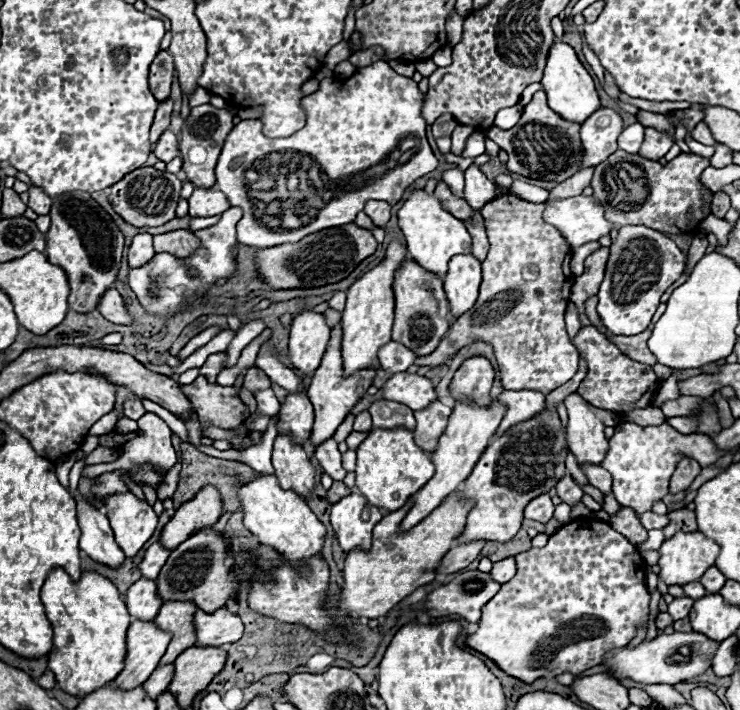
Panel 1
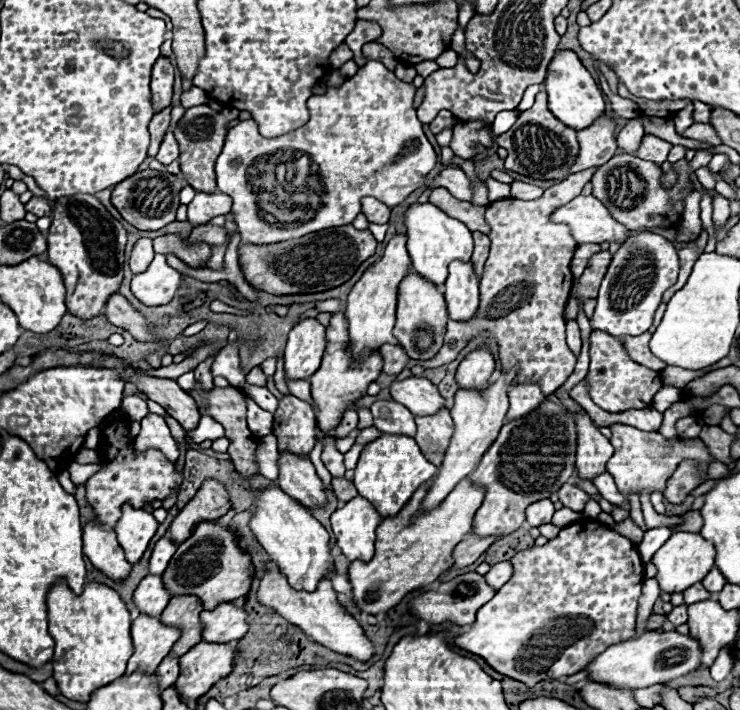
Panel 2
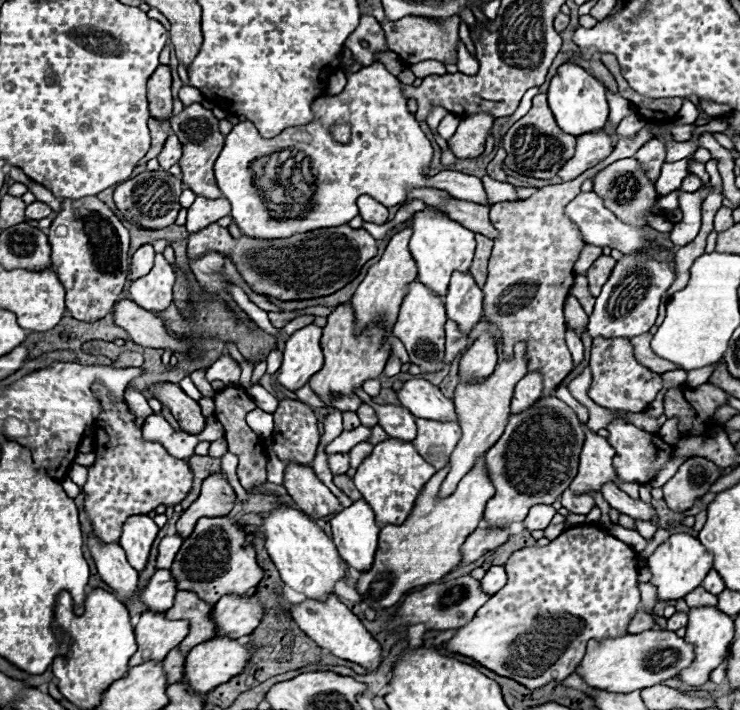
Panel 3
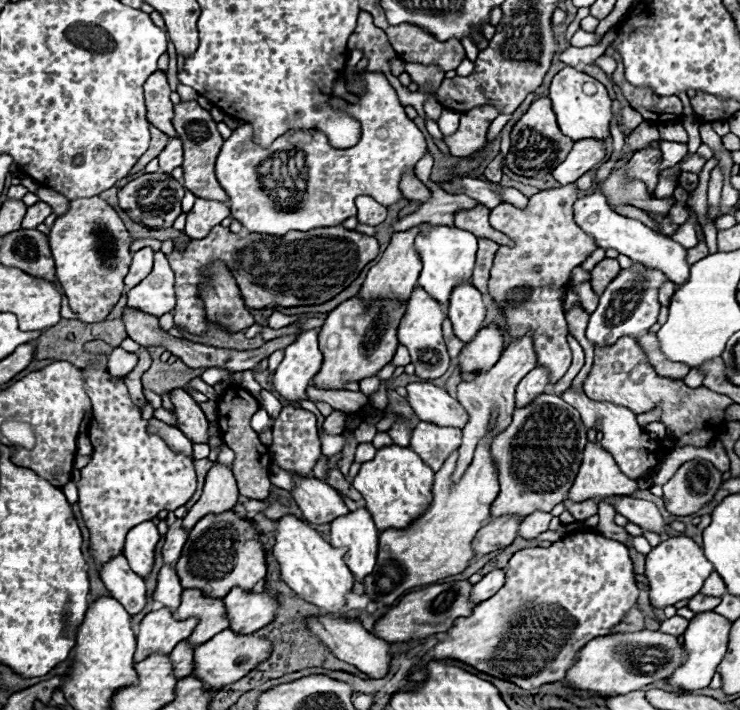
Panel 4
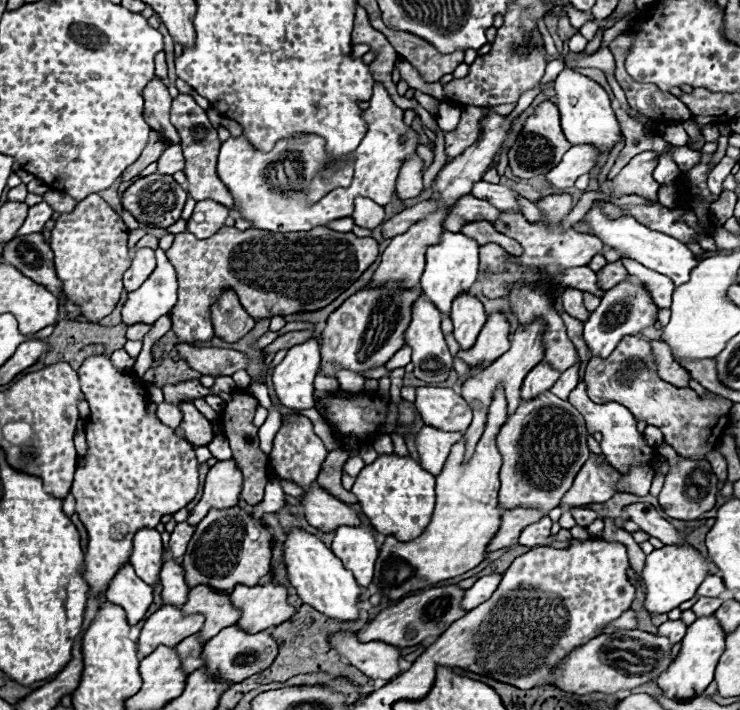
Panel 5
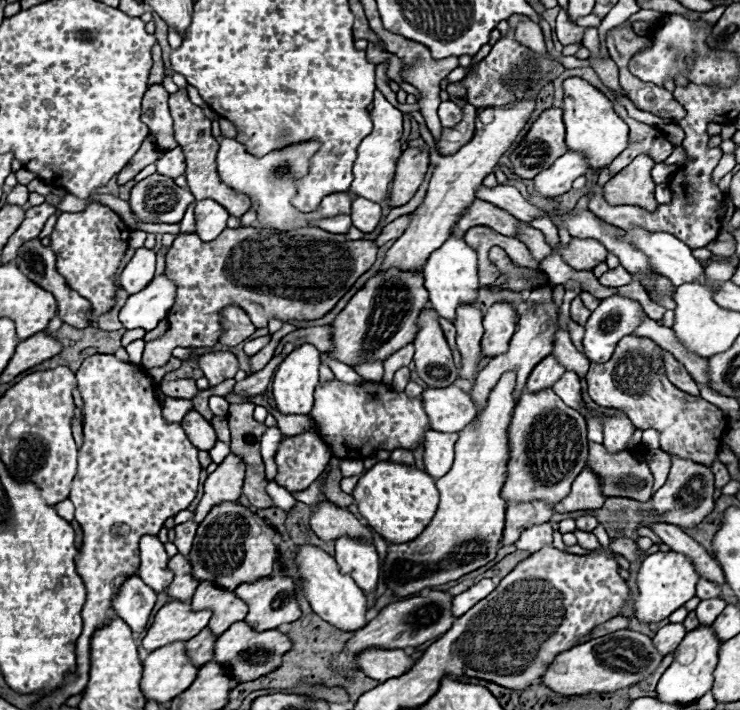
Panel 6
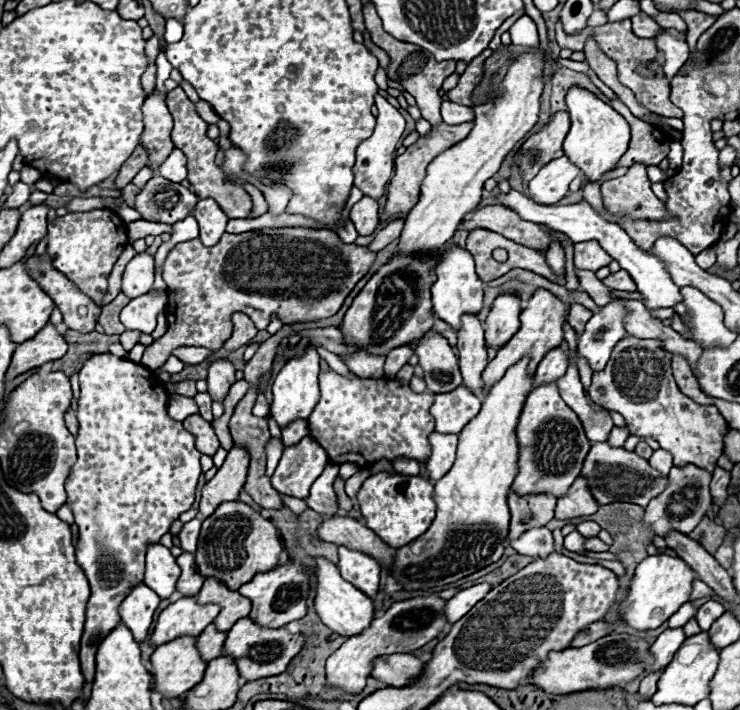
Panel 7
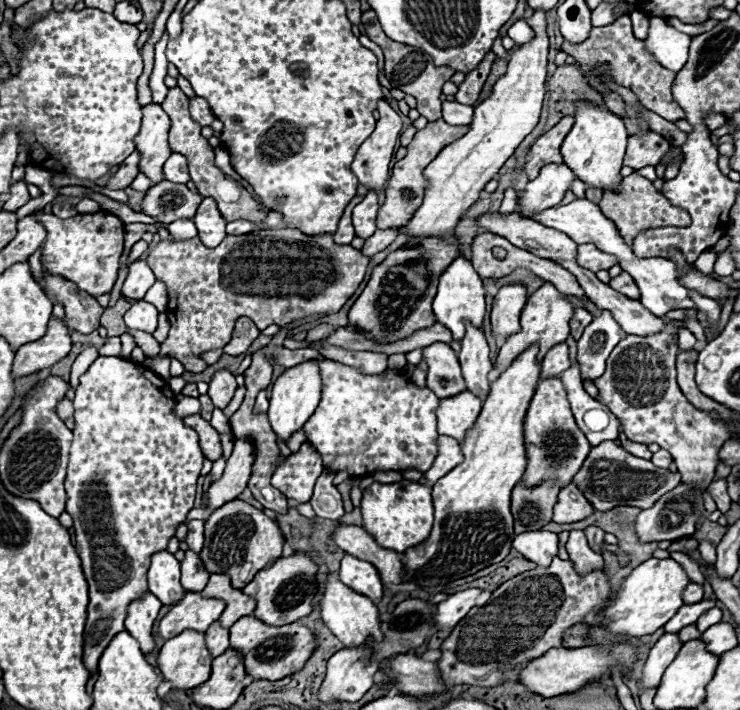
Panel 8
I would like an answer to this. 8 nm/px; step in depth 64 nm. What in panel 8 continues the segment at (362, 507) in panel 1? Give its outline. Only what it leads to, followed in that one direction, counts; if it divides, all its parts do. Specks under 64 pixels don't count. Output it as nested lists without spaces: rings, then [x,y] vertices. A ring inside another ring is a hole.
[[[346,554],[340,566],[340,580],[346,586],[352,586],[352,590],[356,590],[358,594],[372,598],[374,604],[378,604],[382,598],[382,582],[376,568],[370,562]]]

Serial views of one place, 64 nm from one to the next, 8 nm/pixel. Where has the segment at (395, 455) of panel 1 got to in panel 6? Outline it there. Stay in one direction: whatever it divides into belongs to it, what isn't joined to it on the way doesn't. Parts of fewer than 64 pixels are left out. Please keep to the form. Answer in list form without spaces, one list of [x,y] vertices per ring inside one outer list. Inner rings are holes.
[[[380,462],[372,466],[360,478],[352,496],[358,500],[360,514],[366,518],[368,526],[388,542],[410,542],[416,538],[416,534],[422,534],[428,522],[434,518],[438,502],[432,476],[422,470],[392,462]]]

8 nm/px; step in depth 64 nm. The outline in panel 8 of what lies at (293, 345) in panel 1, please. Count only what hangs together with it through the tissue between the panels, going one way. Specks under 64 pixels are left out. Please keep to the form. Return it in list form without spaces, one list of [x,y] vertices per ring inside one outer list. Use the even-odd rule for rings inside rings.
[[[308,360],[294,368],[284,370],[284,374],[274,382],[270,408],[268,408],[270,424],[272,424],[272,430],[276,432],[276,436],[286,444],[288,438],[294,432],[298,432],[304,426],[304,422],[308,422],[308,418],[316,410],[318,402],[320,402],[320,374],[318,374],[316,360]]]

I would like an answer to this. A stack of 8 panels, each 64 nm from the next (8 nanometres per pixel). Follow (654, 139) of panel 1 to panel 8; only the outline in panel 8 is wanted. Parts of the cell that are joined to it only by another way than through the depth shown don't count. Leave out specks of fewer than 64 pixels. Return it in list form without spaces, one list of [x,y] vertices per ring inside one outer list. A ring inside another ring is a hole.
[[[630,174],[626,178],[622,178],[622,192],[614,194],[614,192],[606,192],[600,200],[600,210],[602,214],[612,220],[616,224],[616,228],[620,230],[620,234],[624,234],[624,242],[628,242],[628,246],[634,244],[636,234],[640,234],[640,230],[650,230],[656,226],[688,226],[690,222],[690,214],[678,206],[672,206],[668,202],[668,198],[664,198],[664,194],[660,194],[654,184],[638,174]]]

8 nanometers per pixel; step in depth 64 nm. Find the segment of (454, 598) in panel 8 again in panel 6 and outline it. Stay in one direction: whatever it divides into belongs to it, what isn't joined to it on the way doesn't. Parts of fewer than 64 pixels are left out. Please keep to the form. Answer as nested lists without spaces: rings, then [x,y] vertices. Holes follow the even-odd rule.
[[[484,578],[478,584],[474,584],[472,588],[464,590],[458,596],[454,596],[454,600],[452,600],[452,614],[454,614],[454,618],[460,618],[460,614],[468,612],[476,602],[486,598],[494,588],[496,588],[494,580],[492,578]]]

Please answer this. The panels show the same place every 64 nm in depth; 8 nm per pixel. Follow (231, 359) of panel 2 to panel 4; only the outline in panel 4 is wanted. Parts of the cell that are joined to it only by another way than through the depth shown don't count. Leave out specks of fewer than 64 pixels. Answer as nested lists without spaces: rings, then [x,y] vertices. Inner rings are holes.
[[[210,368],[210,370],[206,370],[200,378],[206,382],[206,384],[210,384],[210,386],[214,386],[216,382],[220,382],[222,378],[230,378],[230,382],[234,382],[232,380],[232,372],[224,372],[224,370],[220,370],[220,368]]]

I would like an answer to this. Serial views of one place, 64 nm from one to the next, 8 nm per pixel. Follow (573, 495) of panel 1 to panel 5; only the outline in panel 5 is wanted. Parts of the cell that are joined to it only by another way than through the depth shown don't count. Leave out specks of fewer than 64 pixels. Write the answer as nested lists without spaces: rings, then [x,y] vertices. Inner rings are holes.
[[[586,506],[570,508],[570,512],[572,512],[572,516],[576,518],[576,524],[578,524],[578,526],[582,526],[582,528],[588,528],[588,526],[598,518],[598,514],[596,514],[594,510],[586,508]]]

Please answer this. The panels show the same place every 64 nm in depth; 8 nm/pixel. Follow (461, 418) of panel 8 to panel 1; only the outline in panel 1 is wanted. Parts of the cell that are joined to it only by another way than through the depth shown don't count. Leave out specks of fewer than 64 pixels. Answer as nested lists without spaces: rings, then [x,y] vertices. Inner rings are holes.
[[[398,372],[394,374],[382,388],[384,398],[386,400],[394,400],[400,404],[406,404],[408,408],[416,410],[424,410],[428,408],[432,402],[438,400],[434,386],[428,378],[418,376],[418,374],[406,374],[406,372]]]

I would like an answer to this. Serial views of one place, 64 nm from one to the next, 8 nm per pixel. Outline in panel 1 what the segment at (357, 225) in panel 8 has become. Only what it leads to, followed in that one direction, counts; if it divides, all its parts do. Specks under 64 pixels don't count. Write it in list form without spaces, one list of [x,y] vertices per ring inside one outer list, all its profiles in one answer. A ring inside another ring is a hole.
[[[368,200],[364,212],[370,216],[370,220],[376,226],[386,226],[386,222],[390,220],[390,204],[382,200]]]

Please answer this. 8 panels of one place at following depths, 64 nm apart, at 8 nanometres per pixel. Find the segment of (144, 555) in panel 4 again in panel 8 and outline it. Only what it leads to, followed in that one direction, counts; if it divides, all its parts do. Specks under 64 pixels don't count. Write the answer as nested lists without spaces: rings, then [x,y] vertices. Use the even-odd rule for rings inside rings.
[[[156,552],[148,568],[150,592],[162,604],[176,604],[186,594],[180,584],[180,562],[170,552]]]

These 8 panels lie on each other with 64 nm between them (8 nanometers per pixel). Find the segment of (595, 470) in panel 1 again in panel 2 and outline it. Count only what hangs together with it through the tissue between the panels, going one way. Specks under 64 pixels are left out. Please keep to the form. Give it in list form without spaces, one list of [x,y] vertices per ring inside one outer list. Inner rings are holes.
[[[600,474],[600,476],[594,480],[594,486],[600,490],[602,498],[606,498],[612,506],[618,506],[618,508],[624,508],[624,510],[630,512],[628,500],[616,490],[616,484],[614,484],[614,480],[612,480],[610,474]]]

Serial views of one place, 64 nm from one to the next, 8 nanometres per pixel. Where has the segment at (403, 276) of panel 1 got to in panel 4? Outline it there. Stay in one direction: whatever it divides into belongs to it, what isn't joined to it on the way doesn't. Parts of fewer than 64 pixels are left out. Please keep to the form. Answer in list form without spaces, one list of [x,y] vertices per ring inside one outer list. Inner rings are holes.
[[[414,288],[412,296],[408,298],[406,316],[402,318],[402,324],[398,328],[398,340],[400,340],[400,344],[404,344],[410,350],[412,364],[416,366],[416,376],[420,376],[422,380],[436,380],[450,366],[450,356],[446,352],[446,344],[442,338],[444,318],[446,318],[446,314],[444,314],[442,306],[434,298],[430,298],[422,288]]]

